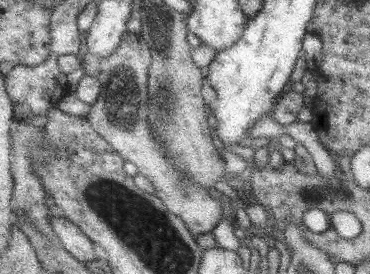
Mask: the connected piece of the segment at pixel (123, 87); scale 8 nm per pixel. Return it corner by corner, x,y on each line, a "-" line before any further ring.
128,31
119,48
111,56
100,57
90,52
82,54
86,75
97,77
102,82
98,101
92,105
88,118
94,129
122,154
125,161
137,166
139,174
148,177
157,187
156,195
176,215
179,215
195,237
208,234
224,219
220,198
210,194
197,181
180,172
178,165
167,155
165,145
155,137
149,122
149,71
153,63
153,52
140,33

